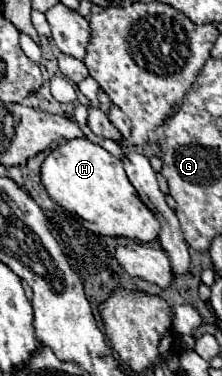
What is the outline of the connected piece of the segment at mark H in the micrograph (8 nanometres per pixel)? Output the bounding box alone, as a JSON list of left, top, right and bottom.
[41,139,159,243]

